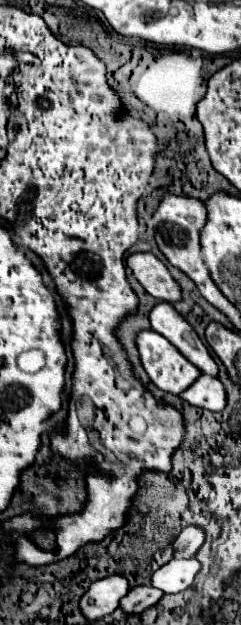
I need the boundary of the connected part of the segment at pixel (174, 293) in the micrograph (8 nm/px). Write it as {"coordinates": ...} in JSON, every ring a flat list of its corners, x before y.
{"coordinates":[[132,253,126,257,126,267,132,271,136,281,160,301,180,301,180,287,172,279,170,271,152,253]]}

